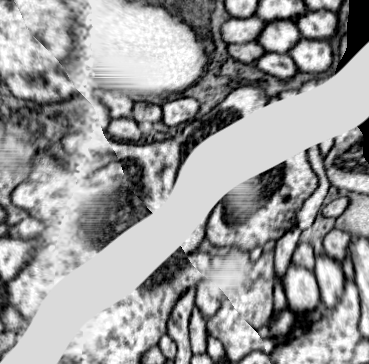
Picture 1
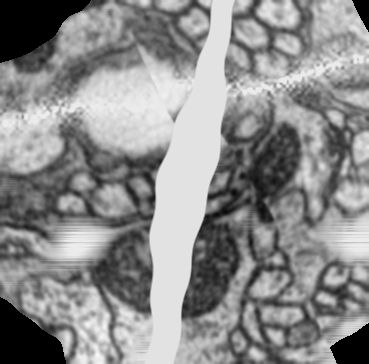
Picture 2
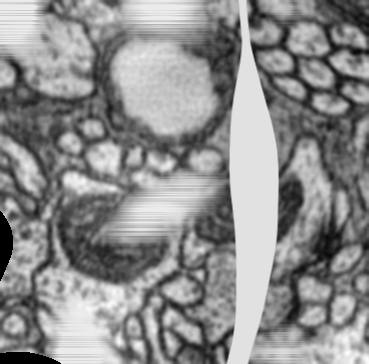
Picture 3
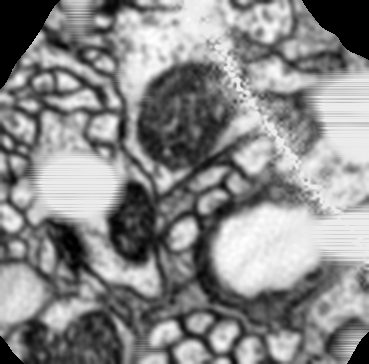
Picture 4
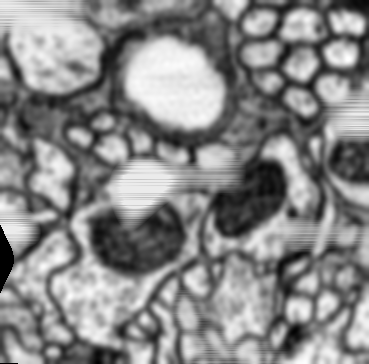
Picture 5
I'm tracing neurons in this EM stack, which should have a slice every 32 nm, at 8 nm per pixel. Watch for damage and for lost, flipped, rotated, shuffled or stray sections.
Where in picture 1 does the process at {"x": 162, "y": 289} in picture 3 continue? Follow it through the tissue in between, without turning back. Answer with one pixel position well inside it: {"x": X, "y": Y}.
{"x": 209, "y": 298}

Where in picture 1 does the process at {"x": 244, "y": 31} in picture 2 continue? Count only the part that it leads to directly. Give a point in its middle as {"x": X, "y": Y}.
{"x": 278, "y": 36}

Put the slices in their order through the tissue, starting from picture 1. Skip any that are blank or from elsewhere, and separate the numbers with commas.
1, 5, 4, 3, 2

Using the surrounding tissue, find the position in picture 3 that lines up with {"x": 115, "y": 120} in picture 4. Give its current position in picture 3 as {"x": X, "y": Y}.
{"x": 166, "y": 285}

